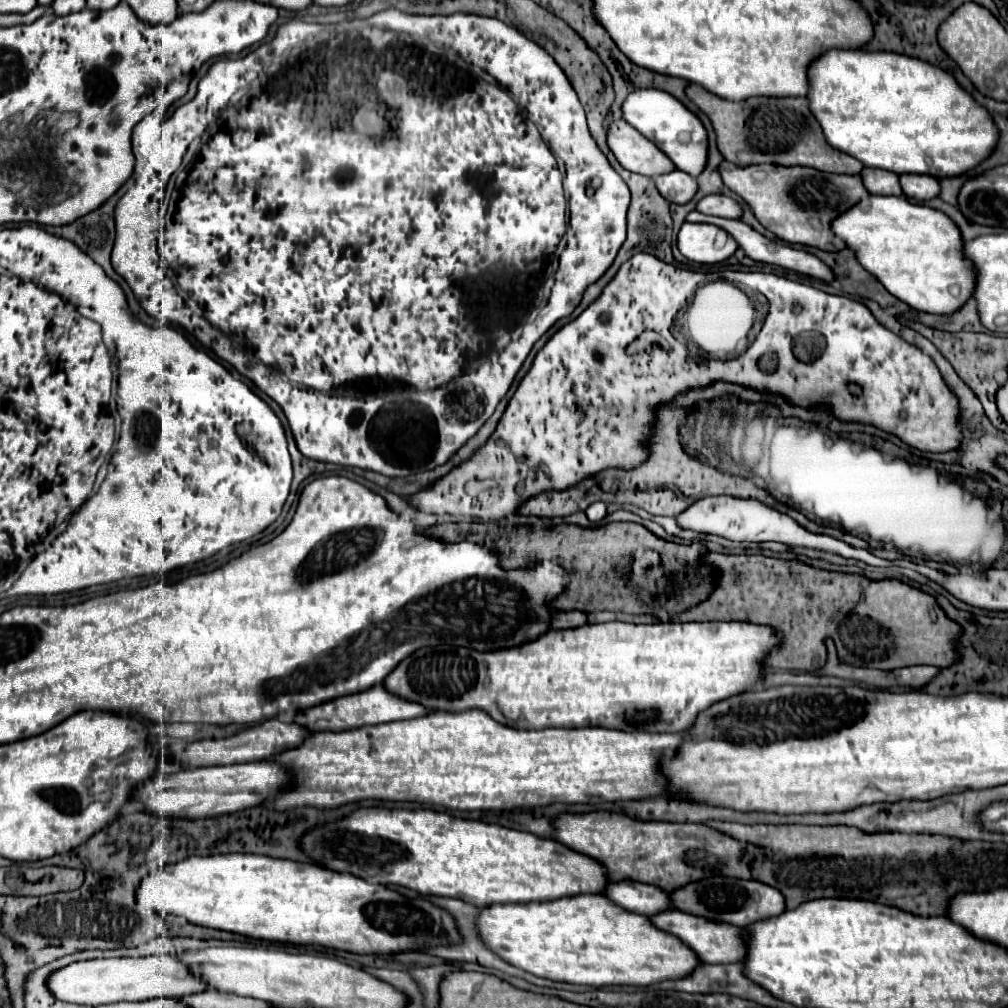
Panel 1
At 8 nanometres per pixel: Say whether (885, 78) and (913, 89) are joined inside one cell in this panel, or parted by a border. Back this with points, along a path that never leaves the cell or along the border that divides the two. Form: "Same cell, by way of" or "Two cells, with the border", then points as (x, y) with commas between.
Same cell, by way of (900, 81)

